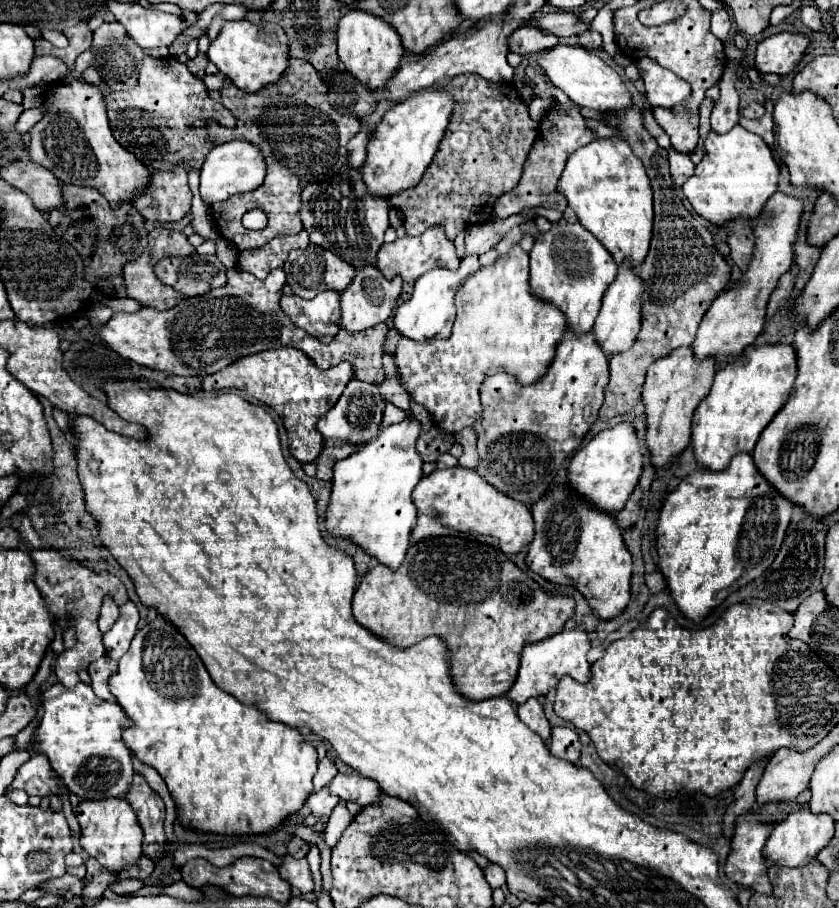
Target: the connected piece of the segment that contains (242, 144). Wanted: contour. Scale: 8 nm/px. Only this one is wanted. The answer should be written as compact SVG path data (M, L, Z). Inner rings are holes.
M228 141L228 143L216 145L206 155L206 161L200 169L200 193L204 203L212 205L216 201L226 201L236 193L254 191L264 181L264 175L266 175L264 155L260 155L256 145L248 141Z

